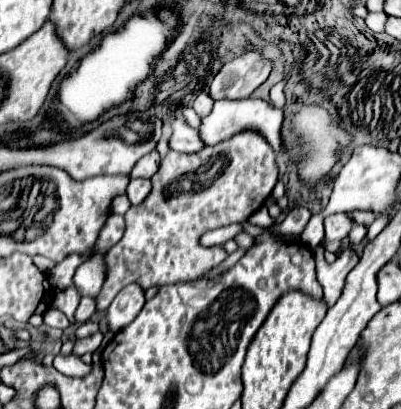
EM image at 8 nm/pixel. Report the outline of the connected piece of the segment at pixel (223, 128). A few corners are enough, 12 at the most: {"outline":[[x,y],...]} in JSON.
{"outline":[[262,99],[216,101],[200,138],[212,147],[242,129],[280,151],[282,111]]}

